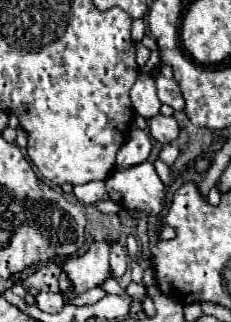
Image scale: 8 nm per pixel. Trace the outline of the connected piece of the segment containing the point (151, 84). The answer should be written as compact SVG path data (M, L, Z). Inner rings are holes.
M141 72L137 82L133 84L131 88L131 102L133 102L133 108L135 112L139 112L143 118L153 118L159 114L159 108L161 108L161 102L157 98L157 92L155 92L155 80L151 74L145 74Z

